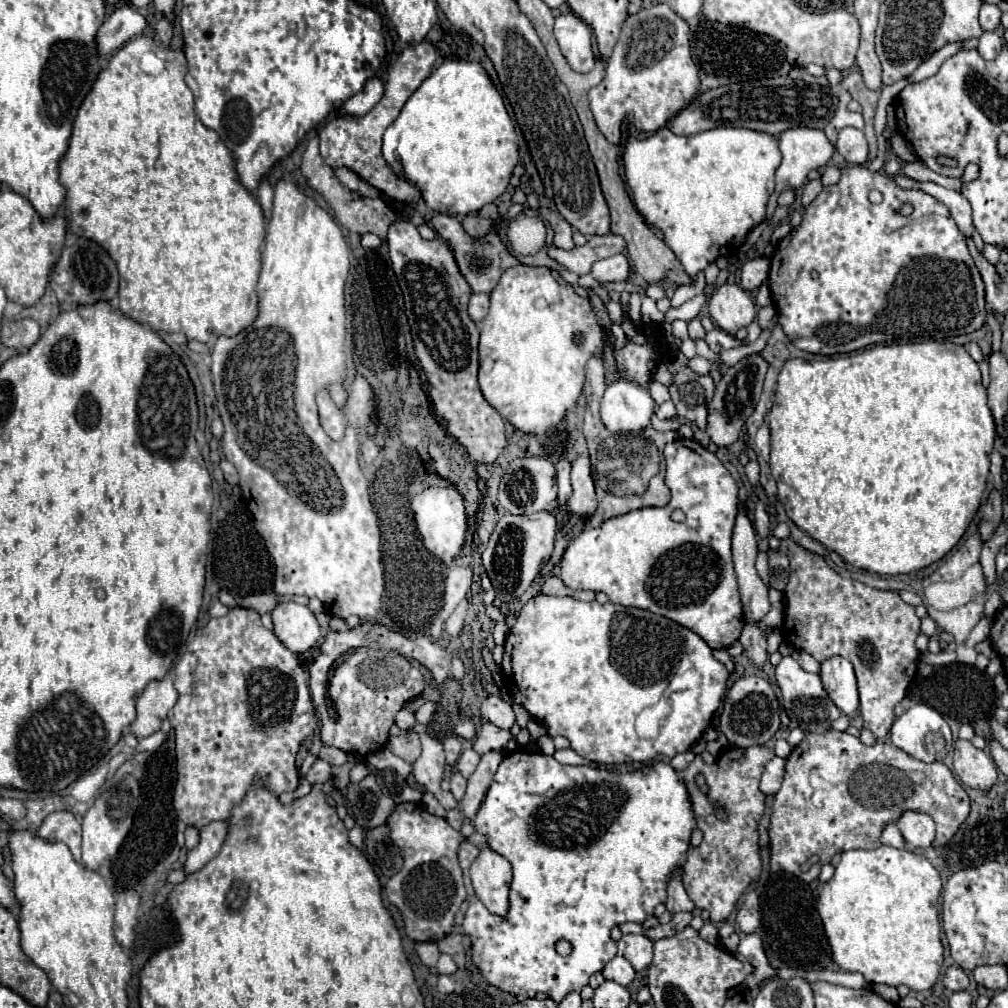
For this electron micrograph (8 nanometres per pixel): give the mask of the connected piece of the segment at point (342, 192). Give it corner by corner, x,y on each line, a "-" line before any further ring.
318,136
310,138
308,148
306,148
304,156
302,156
302,174
308,178
308,184
328,200
328,204
330,204
330,208
334,210
338,222
340,222
344,228
352,230
352,232
358,232
358,234
372,232
372,234
376,234
378,238
386,240
388,228
390,228
394,222
400,220
380,198
376,198
376,200
364,198
364,196
360,196
358,192
348,190
348,188
336,178
334,168
330,168
330,166
322,160
322,156
320,156
320,150
318,150

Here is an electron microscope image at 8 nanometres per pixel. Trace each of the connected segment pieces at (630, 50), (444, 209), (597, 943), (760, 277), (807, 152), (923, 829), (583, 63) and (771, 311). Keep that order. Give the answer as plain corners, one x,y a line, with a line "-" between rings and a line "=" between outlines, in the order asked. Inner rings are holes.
652,4
652,8
644,8
626,18
614,54
606,62
606,76
588,92
588,102
604,138
612,144
620,144
630,132
656,132
664,128
670,118
692,102
698,86
700,78
690,56
690,28
686,20
682,20
668,4
=
462,60
440,64
408,98
400,116
384,132
382,154
400,178
420,188
430,210
460,218
496,202
508,190
512,170
520,160
516,130
500,92
478,62
=
512,752
508,756
504,756
504,760
500,762
496,776
492,780
492,786
474,818
474,828
476,832
486,836
488,846
498,852
500,856
504,856
512,866
514,866
514,880
512,880
512,890
510,890
510,912
506,918
500,916
492,916
484,904
476,898
470,878
468,878
468,868
474,862
474,858
478,856
480,848
470,844
470,842
462,842
458,858
460,858
460,866
464,872
464,884
466,884
466,892
468,892
468,912
464,918
464,932
470,936
472,942
472,960
474,964
480,968
482,976
486,978
486,982
498,986
504,992
510,992
514,996
522,996
522,998
530,998
536,996
538,992
548,994
554,1002
560,1002
568,992
580,992
582,986
588,984
588,978
594,972
600,972
614,956
616,956
616,942
612,942
610,938
610,930
622,922
644,922
648,916
652,916
652,910
656,904
666,902
666,886
668,886
668,878
674,870
682,868
686,862
686,854
690,850
690,836
696,830
696,818
694,818
694,810
692,810
692,802
690,802
690,794
688,788
682,780
682,776
678,774
676,768
672,768
672,764
648,764
644,768
632,770
632,772
618,772
612,774
606,768
592,768
592,766
564,766
560,762
556,762
552,756
540,754
540,752
-
566,938
568,942
572,942
574,952
570,956
560,956
554,950
556,940
=
762,258
746,260
742,264
742,270
740,270
740,284
742,284
742,288
744,290
758,288
768,278
768,272
770,272
770,260
768,260
768,264
=
790,128
780,134
778,144
780,144
780,152
782,152
782,164
776,172
776,188
769,198
765,220
769,220
775,212
778,206
777,199
782,190
786,190
786,188
794,190
794,188
804,186
808,172
816,170
816,168
824,168
834,154
834,146
826,138
826,134
816,128
=
906,810
898,820
904,840
914,848
930,848
936,836
936,824
926,812
=
572,12
560,14
554,24
554,34
564,58
576,72
590,72
594,68
592,30
=
773,305
761,308
756,317
757,322
762,329
768,328
774,324
773,317
776,313
775,307

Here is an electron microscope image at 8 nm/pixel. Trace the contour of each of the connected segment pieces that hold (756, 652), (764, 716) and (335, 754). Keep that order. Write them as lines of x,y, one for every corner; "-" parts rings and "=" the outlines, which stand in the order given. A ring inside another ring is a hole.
746,622
738,640
744,646
752,664
762,668
762,664
768,660
768,654
766,654
766,632
758,626
758,622
=
744,676
744,678
746,680
738,678
726,694
724,708
720,714
720,730
726,734
730,746
738,748
750,748
758,744
764,746
778,732
780,726
778,700
772,692
772,686
764,678
760,676
=
322,746
322,750
320,750
320,758
326,760
326,762
330,762
332,766
336,766
336,764
344,764
344,750
334,748
334,746

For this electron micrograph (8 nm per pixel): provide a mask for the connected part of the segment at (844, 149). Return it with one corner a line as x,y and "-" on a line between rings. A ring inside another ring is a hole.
844,128
836,140
836,150
848,164
862,166
868,162
868,144
858,128

